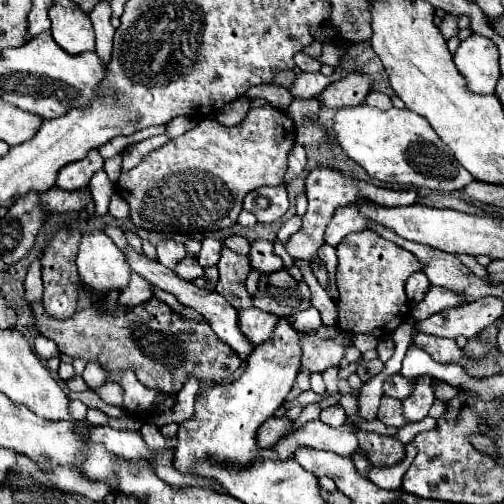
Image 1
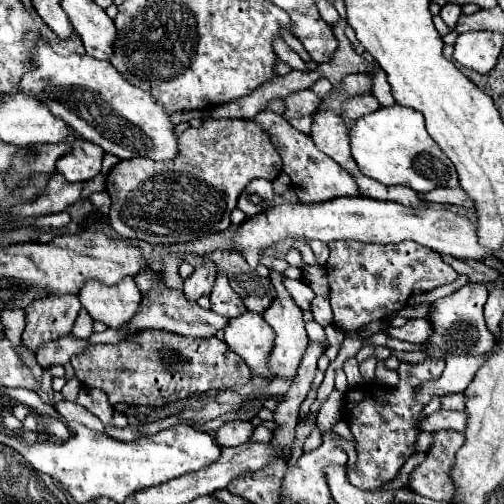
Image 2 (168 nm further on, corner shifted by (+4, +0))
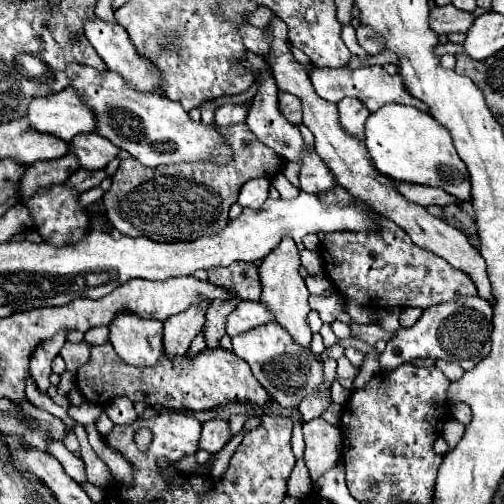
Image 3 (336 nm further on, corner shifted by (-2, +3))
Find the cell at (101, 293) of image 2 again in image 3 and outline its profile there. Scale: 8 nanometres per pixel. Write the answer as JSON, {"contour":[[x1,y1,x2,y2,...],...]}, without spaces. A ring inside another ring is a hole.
{"contour":[[121,312,109,324,109,342,117,356,137,368,155,366,163,352,163,324,157,320,141,320,129,312]]}

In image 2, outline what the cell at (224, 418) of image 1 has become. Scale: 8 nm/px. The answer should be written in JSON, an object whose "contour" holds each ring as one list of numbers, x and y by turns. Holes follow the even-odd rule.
{"contour":[[271,271,271,279,277,285,277,293,281,293,281,297,277,297,277,301,273,301,273,305,265,311,263,319,273,327,275,331,275,345,267,357,267,369,269,373,273,373,273,377,281,377,281,379,293,379,297,373,297,365,301,361,301,353,305,351,307,341,307,333,305,333,305,321,303,321,303,313,301,309,293,303,293,299,289,297,289,293,285,293,285,287,281,285,281,277,279,273]]}

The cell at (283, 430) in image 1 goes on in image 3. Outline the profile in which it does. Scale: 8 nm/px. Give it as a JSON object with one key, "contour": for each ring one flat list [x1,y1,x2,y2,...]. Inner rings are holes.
{"contour":[[223,420,205,422,201,428,199,450,207,450,211,454,219,452,229,442,229,424]]}

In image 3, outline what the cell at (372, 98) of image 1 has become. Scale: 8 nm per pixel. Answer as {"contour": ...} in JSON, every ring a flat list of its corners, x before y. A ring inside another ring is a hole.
{"contour":[[343,98,337,104,339,110,339,124,343,130,347,130,347,134,351,134,353,138,365,140,365,132,363,132,363,124,369,116,369,110,365,110,365,106,357,100,357,98]]}

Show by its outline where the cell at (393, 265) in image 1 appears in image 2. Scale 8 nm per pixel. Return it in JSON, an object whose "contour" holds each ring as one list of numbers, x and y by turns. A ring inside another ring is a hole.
{"contour":[[331,241,331,255,325,265,329,287,331,287,331,307,335,325,345,333,357,333,365,325,387,319,395,311,403,309,409,295,413,291,431,291,439,285,453,283,459,274,446,264,441,256,427,247,413,241,403,241,399,245,375,245,375,243,359,243,359,241]]}

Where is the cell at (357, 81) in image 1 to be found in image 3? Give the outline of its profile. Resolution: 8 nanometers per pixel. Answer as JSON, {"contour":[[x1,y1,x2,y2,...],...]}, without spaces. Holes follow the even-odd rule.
{"contour":[[279,92,279,110,283,112,283,116,293,122,295,126,301,124,303,120,303,114,301,114,301,106,299,106,299,100,293,96,293,94,283,94]]}

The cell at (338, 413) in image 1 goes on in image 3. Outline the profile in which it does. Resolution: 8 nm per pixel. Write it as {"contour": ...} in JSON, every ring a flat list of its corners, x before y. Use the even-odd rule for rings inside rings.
{"contour":[[303,458,299,459,287,482,287,494,294,498,306,496,312,490,312,480]]}

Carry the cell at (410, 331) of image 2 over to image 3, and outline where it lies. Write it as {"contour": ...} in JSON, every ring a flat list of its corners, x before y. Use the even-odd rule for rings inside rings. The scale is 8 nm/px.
{"contour":[[349,324,349,328,351,328,351,336,355,338,357,336,357,340,361,340,361,342,365,342,365,344,369,344,369,346,375,346,381,338,383,340,389,340,393,334,387,334,379,324,367,324,367,326,359,326,359,324]]}

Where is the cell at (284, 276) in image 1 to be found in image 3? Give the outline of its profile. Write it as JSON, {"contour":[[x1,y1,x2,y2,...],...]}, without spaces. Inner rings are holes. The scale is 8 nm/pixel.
{"contour":[[337,294,331,296,311,296,311,308,319,312,321,320,331,324,343,312,343,298]]}

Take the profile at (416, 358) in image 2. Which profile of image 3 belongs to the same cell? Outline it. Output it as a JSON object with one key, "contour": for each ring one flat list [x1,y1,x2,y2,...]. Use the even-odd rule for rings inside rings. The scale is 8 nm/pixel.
{"contour":[[437,360,435,364,437,364,437,368,439,368,439,370,441,370,441,372,451,380,451,382,453,382,453,380,459,380,459,378,463,376,463,372,465,372,461,366,457,366,457,364,453,364,453,362]]}

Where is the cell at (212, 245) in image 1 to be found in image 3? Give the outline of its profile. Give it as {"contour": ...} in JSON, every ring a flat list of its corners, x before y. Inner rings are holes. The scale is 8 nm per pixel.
{"contour":[[197,302,195,306,171,316,163,322,163,352,167,358,185,356,193,338,201,332,209,302]]}

